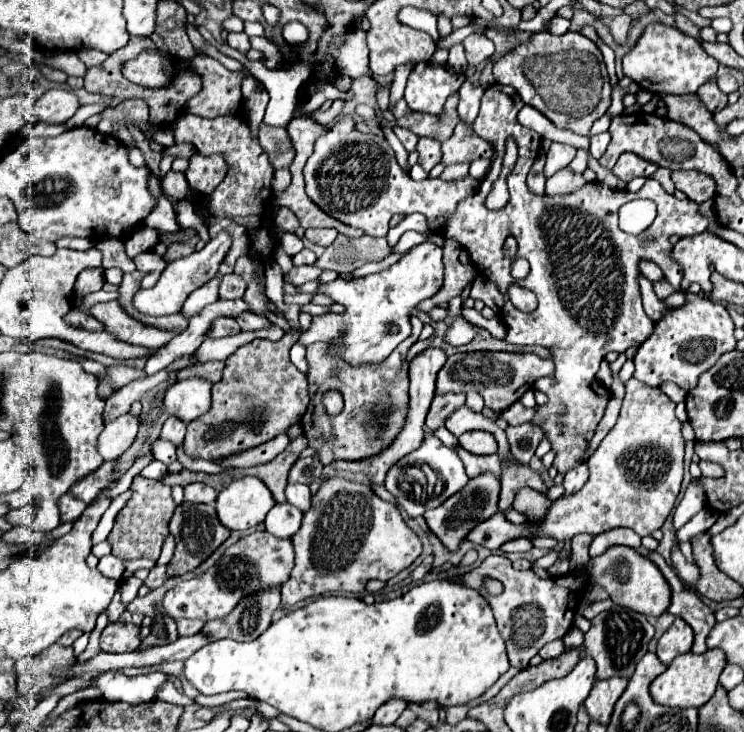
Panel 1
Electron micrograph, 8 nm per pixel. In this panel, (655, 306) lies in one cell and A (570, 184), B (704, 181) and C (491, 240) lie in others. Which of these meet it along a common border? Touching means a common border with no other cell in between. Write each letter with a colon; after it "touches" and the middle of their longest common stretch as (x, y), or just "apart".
A: apart
B: apart
C: touches (642, 302)

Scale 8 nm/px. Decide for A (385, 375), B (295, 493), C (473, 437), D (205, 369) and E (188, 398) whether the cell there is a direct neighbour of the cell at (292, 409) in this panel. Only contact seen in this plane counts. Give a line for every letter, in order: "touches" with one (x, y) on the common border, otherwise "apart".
A: touches (308, 398)
B: apart
C: apart
D: touches (222, 372)
E: touches (209, 407)

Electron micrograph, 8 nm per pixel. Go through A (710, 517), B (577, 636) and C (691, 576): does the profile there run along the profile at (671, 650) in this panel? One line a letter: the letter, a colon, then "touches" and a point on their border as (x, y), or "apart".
A: apart
B: apart
C: apart

